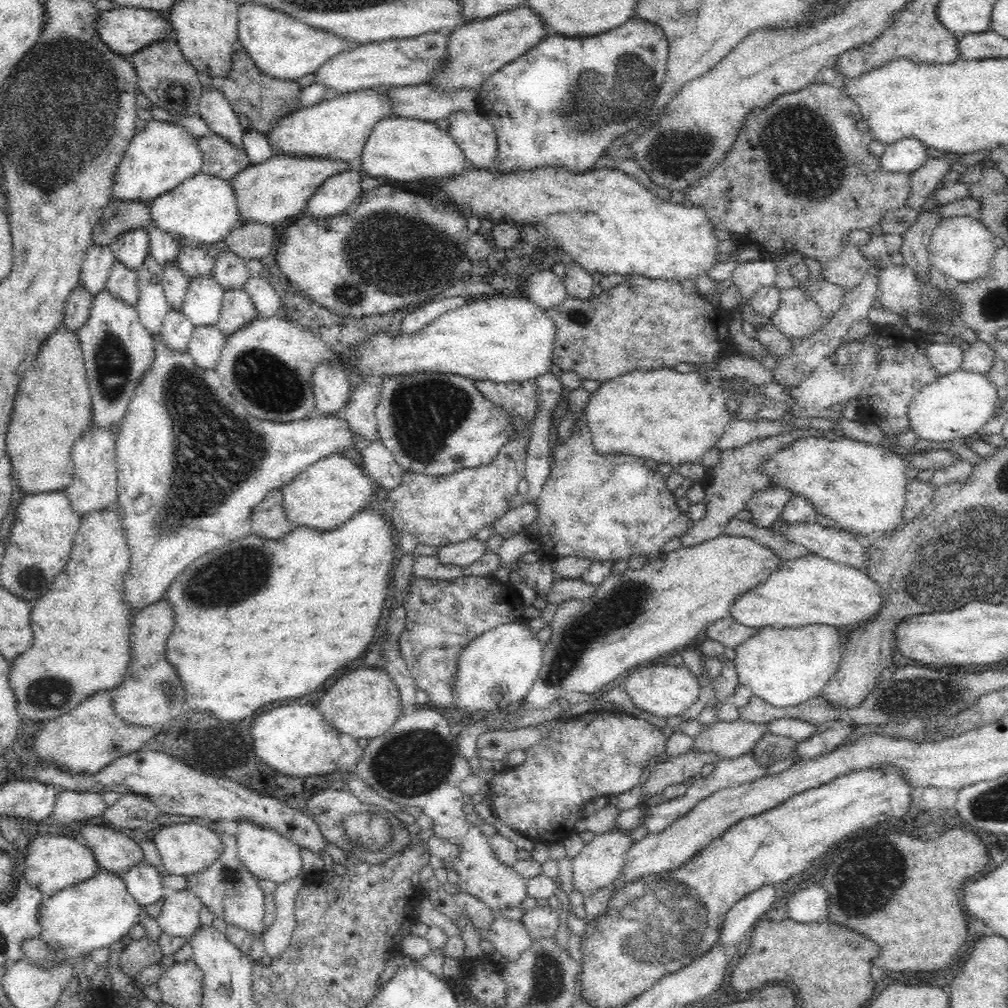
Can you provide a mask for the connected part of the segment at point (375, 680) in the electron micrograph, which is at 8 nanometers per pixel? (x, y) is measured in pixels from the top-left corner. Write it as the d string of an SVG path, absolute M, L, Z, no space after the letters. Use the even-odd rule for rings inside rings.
M378 666L358 668L338 678L328 692L320 698L318 710L324 720L336 730L352 738L371 739L386 734L403 712L399 690L384 668Z

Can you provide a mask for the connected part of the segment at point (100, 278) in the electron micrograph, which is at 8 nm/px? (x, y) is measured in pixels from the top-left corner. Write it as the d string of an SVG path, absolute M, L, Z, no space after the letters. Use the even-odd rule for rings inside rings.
M93 244L81 264L79 284L92 296L104 290L115 256L108 246Z

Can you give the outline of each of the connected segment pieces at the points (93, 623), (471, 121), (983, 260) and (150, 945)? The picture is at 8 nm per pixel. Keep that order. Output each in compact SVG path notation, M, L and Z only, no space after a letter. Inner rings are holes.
M118 506L82 516L75 534L70 562L64 565L50 590L33 601L29 614L33 641L31 647L9 662L8 682L16 699L18 714L32 722L51 721L67 714L80 702L100 691L111 691L123 680L131 657L131 620L123 601L123 578L130 564L130 553L120 524Z
M468 109L450 114L447 133L456 141L464 156L476 168L490 169L495 166L497 134L483 115Z
M968 215L944 217L933 230L927 251L931 266L946 277L959 283L972 282L982 278L991 267L995 256L993 232L980 222L979 218Z
M145 936L131 940L122 953L119 954L121 970L136 980L138 974L154 964L164 964L167 961L156 942L150 942Z

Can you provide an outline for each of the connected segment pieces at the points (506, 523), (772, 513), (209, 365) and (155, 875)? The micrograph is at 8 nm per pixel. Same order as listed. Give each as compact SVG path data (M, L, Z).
M526 502L516 508L507 510L494 522L491 522L493 534L500 534L502 538L510 538L518 534L534 523L537 517L537 508L534 502Z
M768 486L759 490L746 503L746 510L750 513L750 520L760 528L770 528L779 519L781 510L793 497L784 488Z
M196 327L188 343L187 352L196 366L212 370L218 364L224 342L225 337L218 327Z
M146 862L133 864L122 874L119 874L126 884L126 889L132 898L142 907L158 902L163 898L162 876L158 870Z

